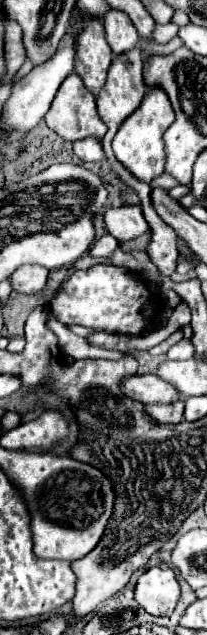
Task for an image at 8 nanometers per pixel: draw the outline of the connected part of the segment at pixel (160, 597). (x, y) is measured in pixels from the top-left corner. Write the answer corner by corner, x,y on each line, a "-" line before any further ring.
149,568
135,586
137,604
153,616
169,616
179,600
179,584
171,568

